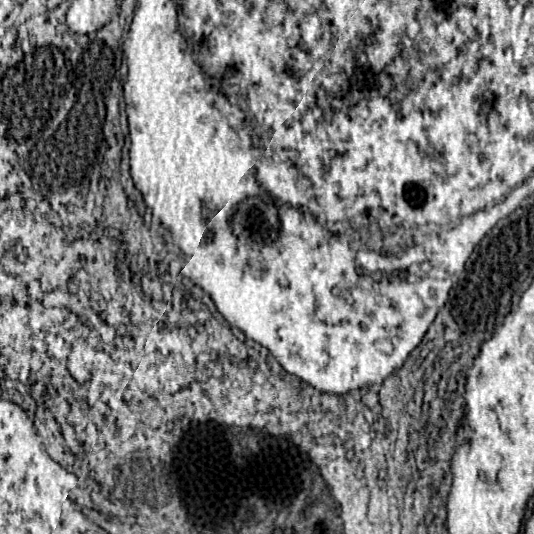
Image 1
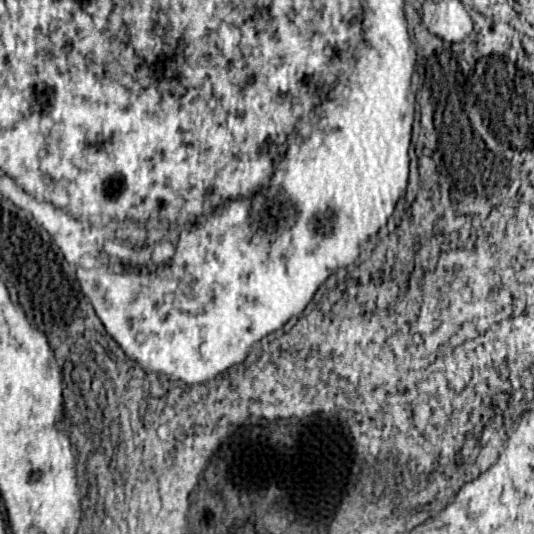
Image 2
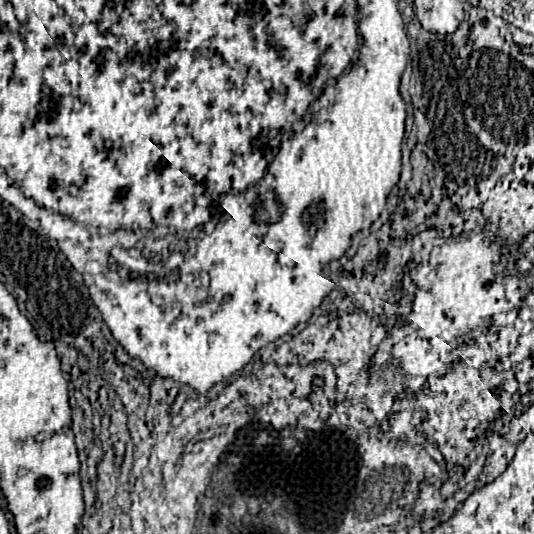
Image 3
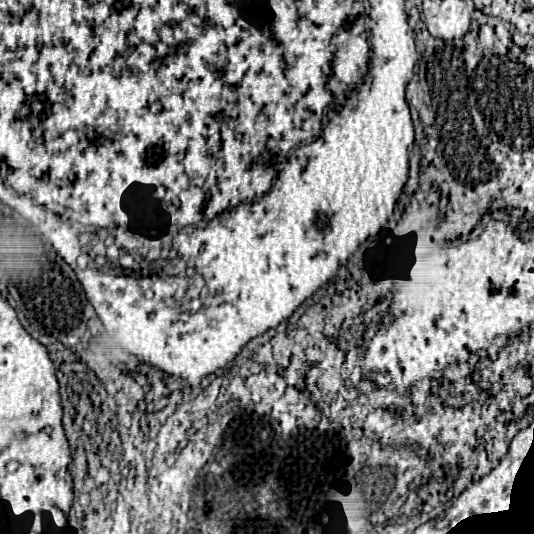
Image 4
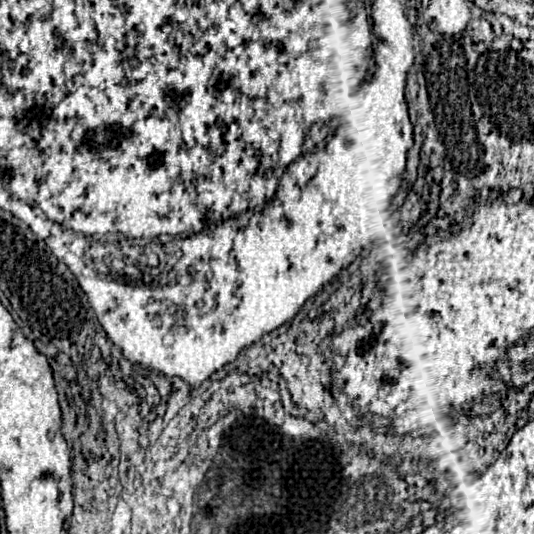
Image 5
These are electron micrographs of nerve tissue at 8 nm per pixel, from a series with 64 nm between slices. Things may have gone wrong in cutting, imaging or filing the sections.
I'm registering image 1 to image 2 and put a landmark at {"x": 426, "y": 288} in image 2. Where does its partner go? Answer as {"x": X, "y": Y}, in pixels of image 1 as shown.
{"x": 112, "y": 279}

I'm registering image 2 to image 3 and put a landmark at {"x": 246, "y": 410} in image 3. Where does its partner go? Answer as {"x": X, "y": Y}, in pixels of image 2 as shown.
{"x": 239, "y": 404}

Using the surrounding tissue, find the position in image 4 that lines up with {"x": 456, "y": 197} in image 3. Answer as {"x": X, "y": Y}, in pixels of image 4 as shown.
{"x": 463, "y": 203}

